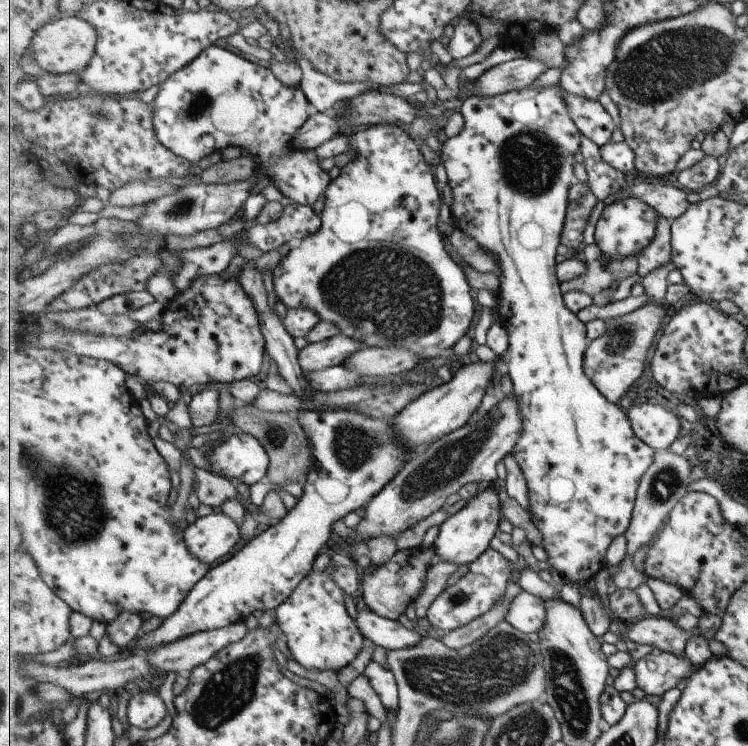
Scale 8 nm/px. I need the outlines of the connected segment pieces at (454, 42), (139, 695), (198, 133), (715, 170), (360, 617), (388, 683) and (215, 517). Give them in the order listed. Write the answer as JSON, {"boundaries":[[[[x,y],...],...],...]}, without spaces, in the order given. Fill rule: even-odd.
{"boundaries":[[[[469,17],[461,18],[449,39],[448,52],[453,59],[460,59],[473,54],[483,41],[485,38],[479,26]]],[[[138,691],[128,702],[128,722],[137,728],[149,729],[159,726],[167,716],[167,706],[161,696]]],[[[222,44],[210,46],[190,65],[178,70],[167,82],[160,85],[153,103],[155,132],[159,142],[181,158],[187,158],[195,164],[213,151],[220,152],[229,146],[235,146],[257,160],[256,172],[261,174],[263,184],[273,183],[275,188],[279,188],[292,201],[313,206],[326,194],[332,180],[327,171],[319,166],[315,150],[295,150],[291,146],[293,138],[315,110],[299,85],[284,86],[270,69],[257,66],[241,58],[239,54],[224,50]]],[[[705,156],[701,162],[693,164],[678,172],[677,181],[681,187],[687,190],[695,190],[699,193],[703,188],[716,185],[722,171],[722,163],[713,156]]],[[[369,608],[357,612],[355,622],[364,637],[385,650],[401,650],[421,642],[422,636],[416,630],[405,628],[397,620],[379,616]]],[[[370,660],[364,669],[365,676],[369,678],[371,686],[379,694],[383,701],[383,706],[387,709],[389,715],[389,724],[395,728],[397,714],[399,714],[400,694],[398,690],[395,674],[391,669],[385,669],[381,664]]],[[[215,509],[206,517],[199,517],[194,523],[184,530],[183,542],[187,544],[187,548],[191,550],[193,556],[198,556],[201,562],[205,562],[207,566],[213,566],[221,560],[226,560],[223,556],[235,552],[239,547],[241,540],[241,525],[237,524],[233,518],[229,518],[221,509]]]]}

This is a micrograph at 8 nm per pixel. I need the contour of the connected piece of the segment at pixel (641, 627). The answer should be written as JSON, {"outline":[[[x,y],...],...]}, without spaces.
{"outline":[[[663,615],[644,618],[641,622],[631,625],[629,631],[625,638],[681,656],[685,654],[685,644],[689,642],[689,638],[702,636],[696,628],[691,632],[681,630],[671,619]]]}

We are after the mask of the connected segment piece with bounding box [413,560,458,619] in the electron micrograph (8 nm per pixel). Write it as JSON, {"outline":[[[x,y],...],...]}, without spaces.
{"outline":[[[441,560],[429,567],[427,574],[425,574],[425,588],[419,592],[415,602],[413,602],[416,619],[427,616],[430,604],[446,589],[447,579],[457,568],[458,564]]]}

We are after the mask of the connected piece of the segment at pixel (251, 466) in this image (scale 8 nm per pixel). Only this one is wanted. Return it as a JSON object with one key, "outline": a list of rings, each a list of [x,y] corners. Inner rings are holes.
{"outline":[[[241,432],[232,437],[227,436],[204,457],[217,476],[229,478],[231,481],[239,480],[246,485],[265,481],[270,469],[270,454],[267,454],[266,447],[259,442],[258,438],[251,436],[249,433]]]}

